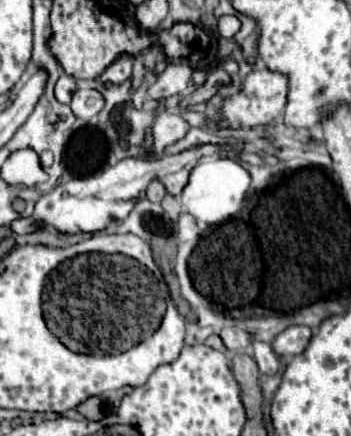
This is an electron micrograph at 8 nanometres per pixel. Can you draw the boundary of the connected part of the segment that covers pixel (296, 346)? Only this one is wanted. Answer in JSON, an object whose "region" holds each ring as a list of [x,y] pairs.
{"region":[[[293,325],[293,327],[287,327],[285,331],[281,331],[271,347],[277,355],[299,355],[307,343],[311,339],[311,329],[305,327],[305,325]]]}

